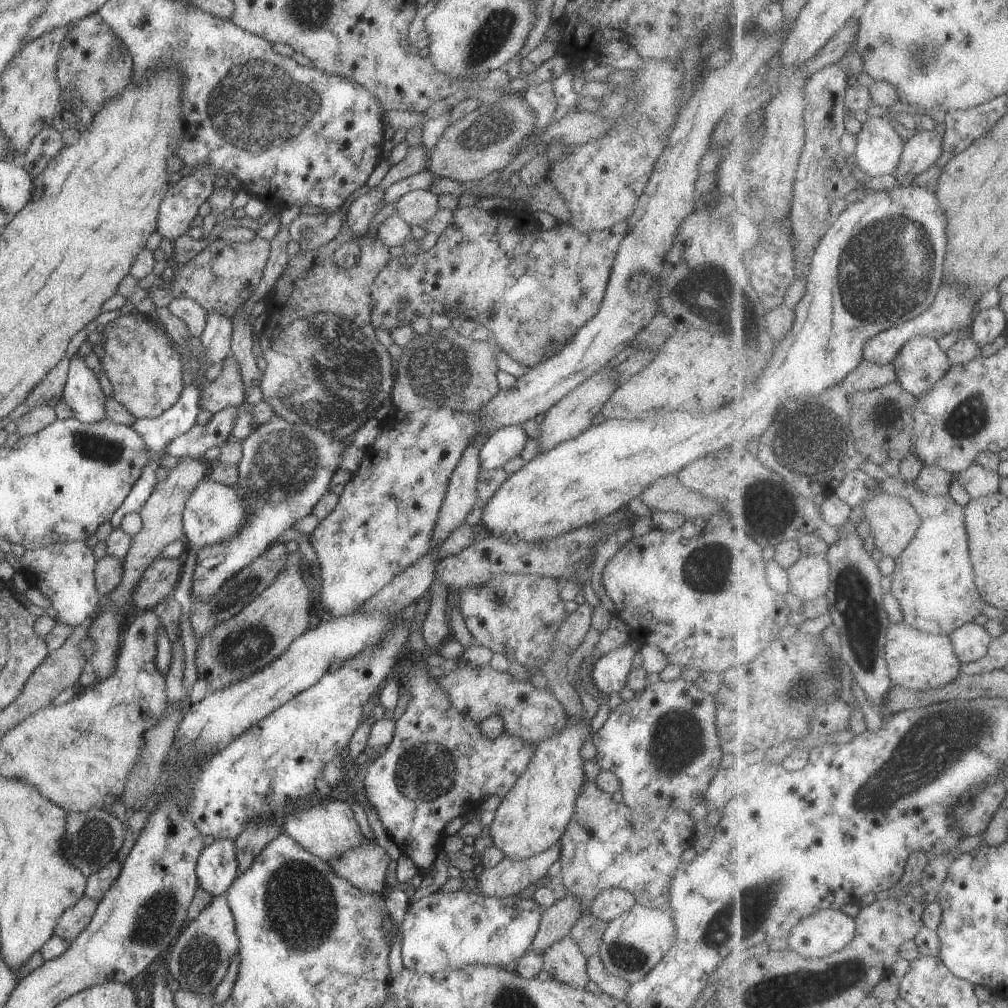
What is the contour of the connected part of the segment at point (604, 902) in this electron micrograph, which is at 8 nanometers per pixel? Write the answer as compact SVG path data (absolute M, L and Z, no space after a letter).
M612 887L600 892L588 904L588 908L597 919L609 922L622 916L623 912L628 912L636 904L636 899L631 892Z

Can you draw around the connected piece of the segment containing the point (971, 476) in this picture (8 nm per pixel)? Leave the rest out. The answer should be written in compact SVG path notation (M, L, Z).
M980 463L973 464L958 476L974 499L981 499L1000 492L1001 484L1005 480L998 472L987 469Z

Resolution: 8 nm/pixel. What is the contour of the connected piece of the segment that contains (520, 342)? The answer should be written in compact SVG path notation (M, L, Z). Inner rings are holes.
M479 205L471 208L460 207L453 212L451 223L442 234L439 234L439 239L434 247L424 251L421 255L411 255L406 252L400 257L394 257L386 265L386 268L381 270L381 273L374 281L371 292L371 325L375 329L380 328L380 330L386 330L386 332L391 333L395 328L411 326L418 316L431 317L433 314L443 314L451 321L454 318L459 318L460 320L470 318L470 320L488 328L492 337L491 342L497 350L506 352L508 356L518 362L519 366L531 369L560 352L561 347L572 340L576 331L591 318L594 318L599 306L602 304L618 247L627 230L628 227L625 221L616 223L614 226L601 231L582 232L566 223L560 222L553 229L546 230L530 214L524 214L524 212L520 216L515 211L506 214L506 212L482 209Z

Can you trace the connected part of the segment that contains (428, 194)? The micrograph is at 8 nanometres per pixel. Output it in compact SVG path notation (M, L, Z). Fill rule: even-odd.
M410 191L401 196L396 204L396 214L400 215L409 225L423 225L438 212L438 195L432 191Z

